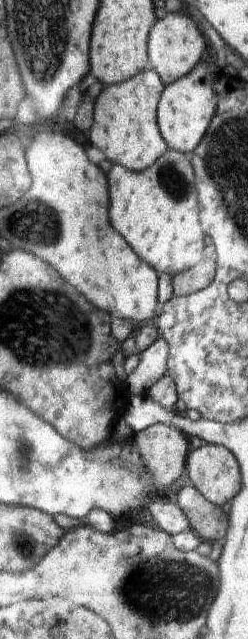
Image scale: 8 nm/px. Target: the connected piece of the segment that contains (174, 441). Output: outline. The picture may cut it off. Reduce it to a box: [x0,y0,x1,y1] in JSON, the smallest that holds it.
[135,422,191,492]

